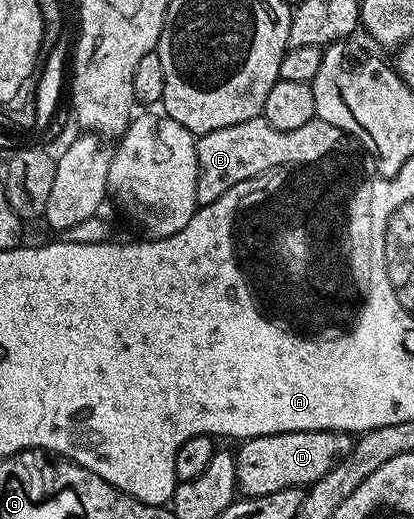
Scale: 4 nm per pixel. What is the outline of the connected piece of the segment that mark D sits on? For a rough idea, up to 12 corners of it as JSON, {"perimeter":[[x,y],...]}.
{"perimeter":[[347,431],[239,444],[241,496],[317,483],[352,452]]}

